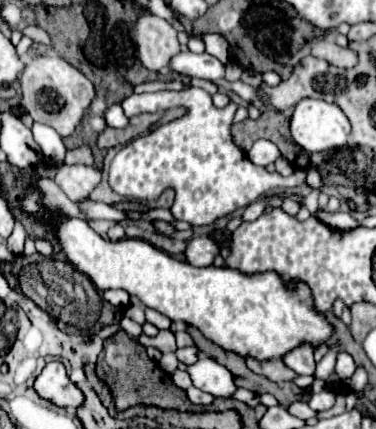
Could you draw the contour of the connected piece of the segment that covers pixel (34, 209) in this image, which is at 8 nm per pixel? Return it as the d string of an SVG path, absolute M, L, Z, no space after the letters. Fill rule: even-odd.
M32 187L26 189L22 209L36 219L52 221L68 261L88 275L100 291L124 289L130 295L136 295L146 307L170 317L174 323L194 325L226 351L266 361L284 357L284 353L304 341L312 345L326 343L334 331L324 315L312 309L310 291L302 283L296 285L296 289L288 289L276 273L240 275L240 271L228 267L192 267L142 239L102 239L82 219L44 213L42 193Z

